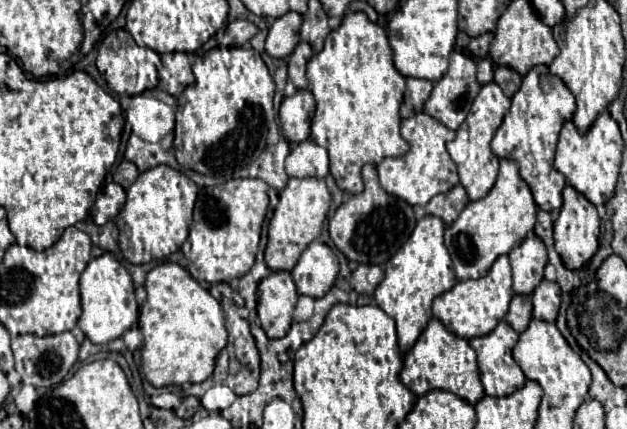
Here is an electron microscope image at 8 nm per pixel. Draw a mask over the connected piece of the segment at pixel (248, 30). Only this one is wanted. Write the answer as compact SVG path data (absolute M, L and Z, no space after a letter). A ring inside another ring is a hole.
M237 19L237 21L231 21L227 25L227 33L229 37L233 39L233 45L237 47L243 47L251 41L251 37L257 33L257 27L249 21L249 19Z

